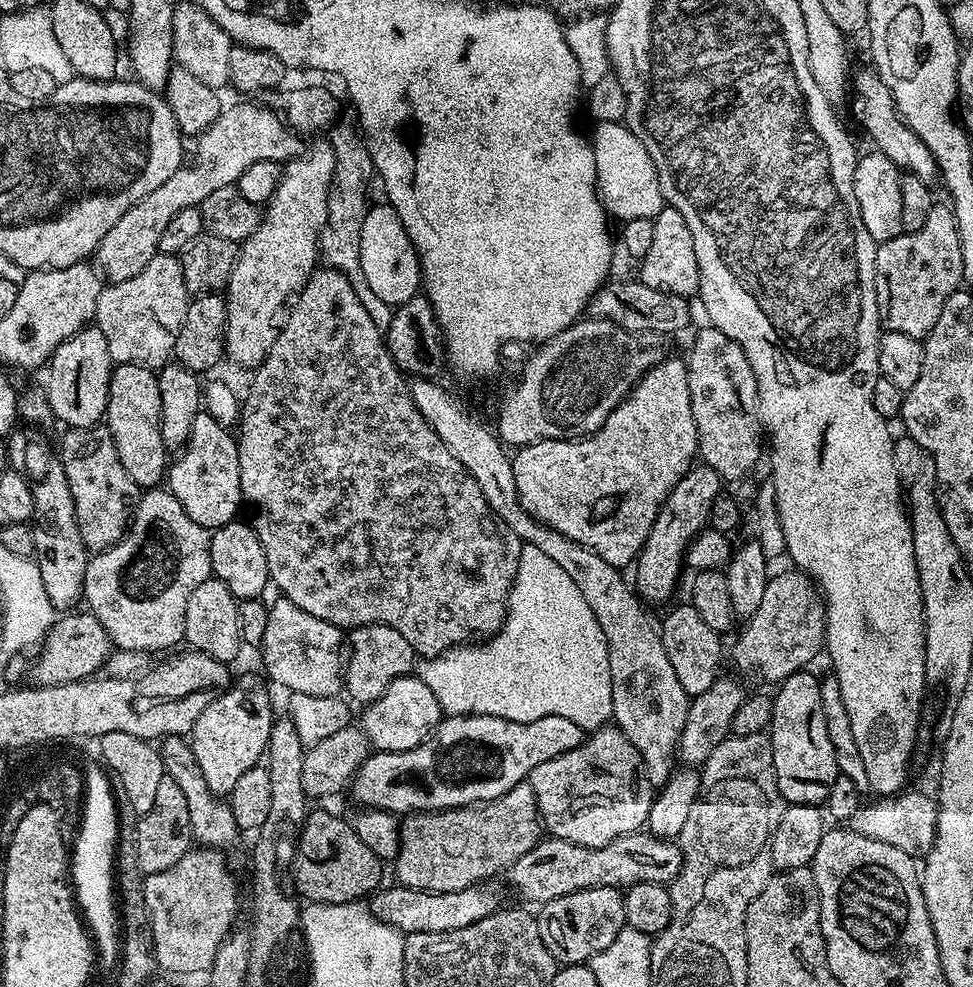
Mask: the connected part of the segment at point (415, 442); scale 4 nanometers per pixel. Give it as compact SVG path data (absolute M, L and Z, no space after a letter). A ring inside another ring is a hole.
M320 266L310 274L283 317L274 346L270 346L270 354L251 376L252 385L249 386L248 393L243 393L238 419L240 432L238 431L236 445L240 494L246 505L246 512L248 508L252 515L250 523L258 534L258 542L262 542L262 550L266 550L268 579L280 591L277 593L283 599L294 602L294 606L306 610L306 614L314 614L314 618L322 618L322 622L330 622L341 630L361 628L367 624L390 626L398 630L398 634L402 634L406 642L410 642L420 658L437 656L451 648L458 648L469 642L484 642L495 636L504 625L508 613L508 595L518 574L522 542L518 534L514 534L514 530L506 526L506 522L496 517L482 490L478 490L478 482L474 482L466 466L462 466L462 462L452 456L446 442L442 442L442 438L434 434L430 422L426 422L418 406L414 406L409 385L388 353L385 337L374 326L366 307L359 302L353 286L343 273L334 268Z

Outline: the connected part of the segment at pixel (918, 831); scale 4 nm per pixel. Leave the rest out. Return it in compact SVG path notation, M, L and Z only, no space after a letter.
M918 790L908 791L877 799L877 804L865 803L850 819L852 831L866 838L874 838L878 842L887 842L890 846L898 846L898 850L906 850L906 854L911 856L927 856L928 851L934 846L936 837L938 804L933 797Z

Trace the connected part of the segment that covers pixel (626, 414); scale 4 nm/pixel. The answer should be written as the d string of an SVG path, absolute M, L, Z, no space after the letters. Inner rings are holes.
M666 358L632 387L627 398L591 436L578 440L539 440L517 447L512 456L516 497L539 524L550 526L558 534L589 548L598 558L606 558L610 566L624 570L644 549L658 510L670 490L694 467L697 456L698 434L690 406L688 365L683 359Z

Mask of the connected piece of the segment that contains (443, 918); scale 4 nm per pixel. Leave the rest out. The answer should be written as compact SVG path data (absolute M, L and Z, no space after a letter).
M485 882L457 892L423 892L417 888L384 886L371 897L370 911L383 924L394 926L405 934L462 930L462 926L482 922L482 918L501 910L500 892L492 886L494 885Z

